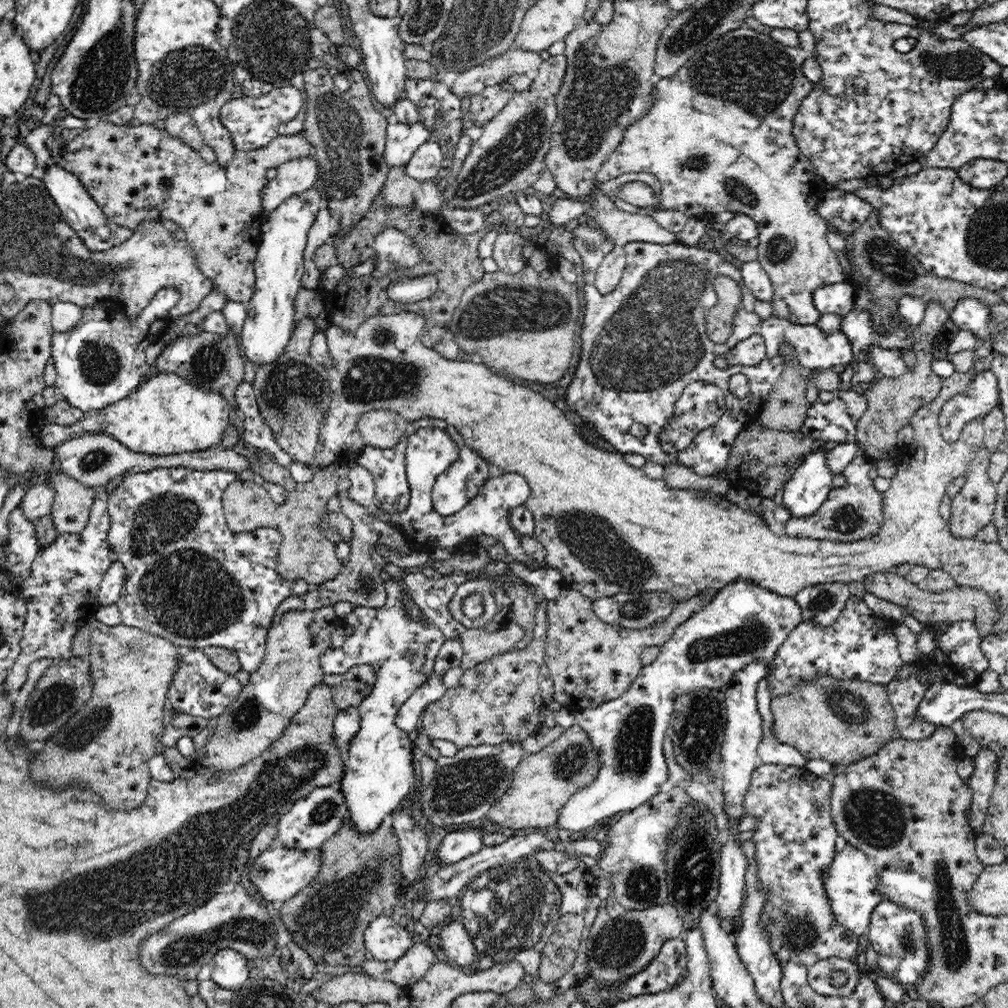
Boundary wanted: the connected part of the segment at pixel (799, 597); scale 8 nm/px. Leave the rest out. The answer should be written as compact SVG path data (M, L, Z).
M824 583L803 588L793 599L799 606L802 622L832 626L850 597L846 583Z

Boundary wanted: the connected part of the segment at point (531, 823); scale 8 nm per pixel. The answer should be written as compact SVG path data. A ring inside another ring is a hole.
M576 722L568 727L559 738L540 749L530 753L518 762L512 787L488 813L487 818L504 828L516 832L527 832L532 828L550 828L558 823L561 811L585 787L595 782L600 768L600 761L592 747L588 733Z

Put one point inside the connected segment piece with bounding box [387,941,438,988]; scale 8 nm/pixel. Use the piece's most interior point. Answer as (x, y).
(404, 972)

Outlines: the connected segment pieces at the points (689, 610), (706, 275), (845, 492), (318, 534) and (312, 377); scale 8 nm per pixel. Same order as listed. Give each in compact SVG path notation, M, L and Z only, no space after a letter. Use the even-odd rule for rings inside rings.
M563 589L554 600L547 601L546 615L548 615L548 628L546 628L546 654L545 665L550 669L553 680L553 695L551 704L555 707L566 707L575 712L576 710L594 708L605 702L620 698L634 679L640 674L643 667L640 654L648 647L661 647L670 640L674 628L682 624L687 618L698 612L706 603L709 603L710 593L696 595L676 603L672 614L656 624L642 630L628 629L618 625L604 622L592 609L593 600L580 594L578 591Z
M557 194L549 210L549 220L561 226L570 220L582 219L580 226L574 229L572 246L580 253L583 262L584 296L586 301L586 315L582 331L579 338L582 340L582 355L576 374L565 391L565 401L570 410L577 412L586 425L594 427L601 438L614 446L615 450L622 454L641 454L646 460L656 462L663 467L668 464L683 464L690 466L700 476L710 476L723 474L727 465L728 457L736 436L745 430L753 421L758 420L759 412L774 382L782 376L786 370L786 363L780 355L779 346L788 343L796 352L796 359L808 370L816 369L837 369L846 365L852 365L858 358L858 353L854 350L848 337L838 330L836 333L826 335L815 325L796 325L788 320L770 317L761 319L758 314L742 312L736 314L733 323L733 332L726 343L714 343L706 333L705 311L713 308L717 304L717 294L714 291L714 278L727 276L738 283L741 292L748 294L748 306L754 306L756 298L748 290L746 283L741 277L740 269L728 258L722 257L715 249L700 248L698 246L688 246L676 240L670 244L658 244L651 242L627 242L624 246L626 253L626 268L623 270L622 278L618 286L610 294L602 295L595 285L595 274L603 258L615 245L610 237L598 225L588 219L586 214L592 208L593 199L574 199L562 197ZM759 334L765 339L767 358L759 366L738 366L730 368L717 368L714 365L715 359L721 355L726 355L730 348L734 348L739 342L743 342L751 335ZM734 374L744 374L752 384L752 393L746 398L738 398L729 391L729 378ZM694 381L706 381L714 384L724 391L725 411L715 426L710 426L706 430L696 434L691 445L683 451L676 453L664 452L660 447L659 435L669 424L670 418L675 414L674 404L680 398L683 390Z
M865 454L856 456L842 472L846 478L846 485L832 487L827 499L813 515L797 519L792 517L785 522L786 534L832 542L856 542L856 540L872 538L874 534L878 534L880 524L884 522L884 511L882 510L882 493L876 490L873 479L868 475L872 468L873 465Z
M260 449L250 457L249 468L262 478L286 487L289 492L287 499L284 502L273 501L269 492L254 481L234 481L226 487L221 498L228 529L232 533L248 532L259 527L278 529L283 539L276 558L276 571L286 580L302 579L314 587L335 579L344 568L344 561L336 555L336 543L326 539L319 524L327 500L337 494L338 482L349 469L339 463L330 464L312 471L310 482L300 484L290 470L278 464L266 449Z
M312 318L298 321L282 357L276 363L258 367L252 384L258 412L272 429L274 441L291 456L293 462L305 466L314 460L320 426L324 424L324 416L332 404L327 369L315 362L310 353L311 341L316 337L315 326L316 320Z

